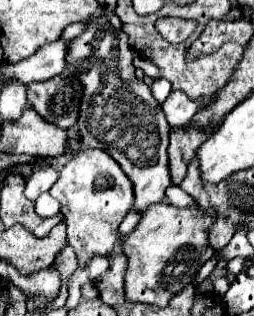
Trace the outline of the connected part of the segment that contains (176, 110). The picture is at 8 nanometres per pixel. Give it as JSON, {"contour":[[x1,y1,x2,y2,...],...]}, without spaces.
{"contour":[[172,91,162,105,162,111,164,111,172,129,182,129,190,123,192,113,196,113,200,107,204,107,204,103,208,103,210,99,212,97,192,101,192,99,186,99,186,95,182,91]]}

